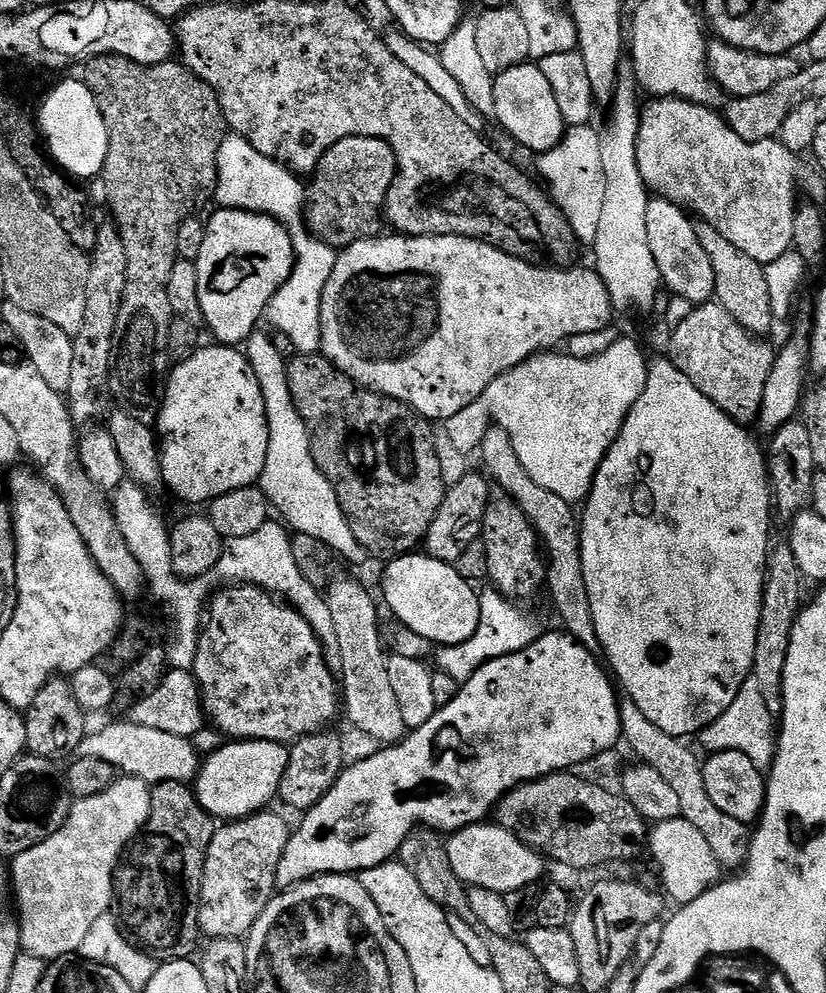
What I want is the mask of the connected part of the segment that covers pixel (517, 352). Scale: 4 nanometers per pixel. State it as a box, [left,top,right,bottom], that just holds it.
[320,234,614,422]

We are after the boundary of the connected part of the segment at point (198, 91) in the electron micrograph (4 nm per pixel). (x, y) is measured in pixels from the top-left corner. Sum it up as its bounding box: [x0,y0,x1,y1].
[82,56,226,426]

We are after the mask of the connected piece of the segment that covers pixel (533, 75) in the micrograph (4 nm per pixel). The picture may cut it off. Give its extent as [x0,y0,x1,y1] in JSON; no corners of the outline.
[495,62,566,154]

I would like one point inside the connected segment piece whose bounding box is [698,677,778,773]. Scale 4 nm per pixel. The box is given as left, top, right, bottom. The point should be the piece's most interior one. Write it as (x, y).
(749, 726)

